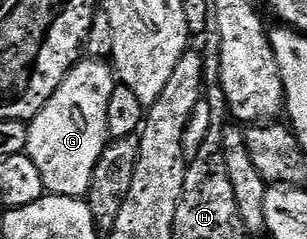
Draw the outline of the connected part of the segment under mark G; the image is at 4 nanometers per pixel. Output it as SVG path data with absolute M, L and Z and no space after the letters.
M87 57L79 60L64 76L60 88L42 105L35 118L29 119L27 146L25 153L36 164L40 172L40 180L44 180L46 194L59 194L69 198L85 199L90 193L92 176L96 172L96 164L104 152L108 141L108 102L116 85L116 75L105 61Z

